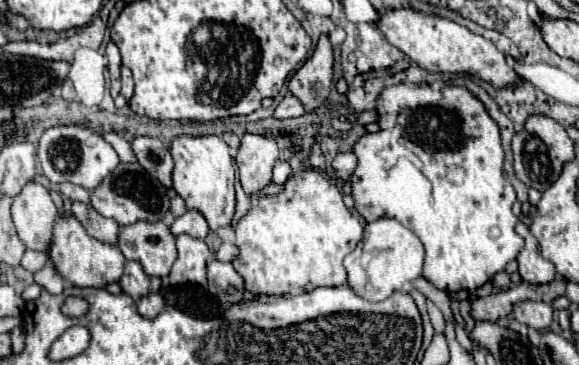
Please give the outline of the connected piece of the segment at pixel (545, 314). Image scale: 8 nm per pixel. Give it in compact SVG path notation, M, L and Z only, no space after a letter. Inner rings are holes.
M519 301L513 307L513 317L527 327L547 329L553 319L553 307L543 301Z

